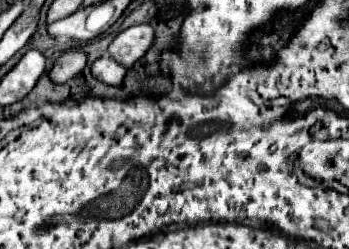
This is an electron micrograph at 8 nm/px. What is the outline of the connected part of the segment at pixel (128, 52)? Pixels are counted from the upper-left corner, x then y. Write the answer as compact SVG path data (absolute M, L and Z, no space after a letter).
M134 25L114 37L108 47L108 55L124 67L132 67L152 45L154 31L150 25Z

